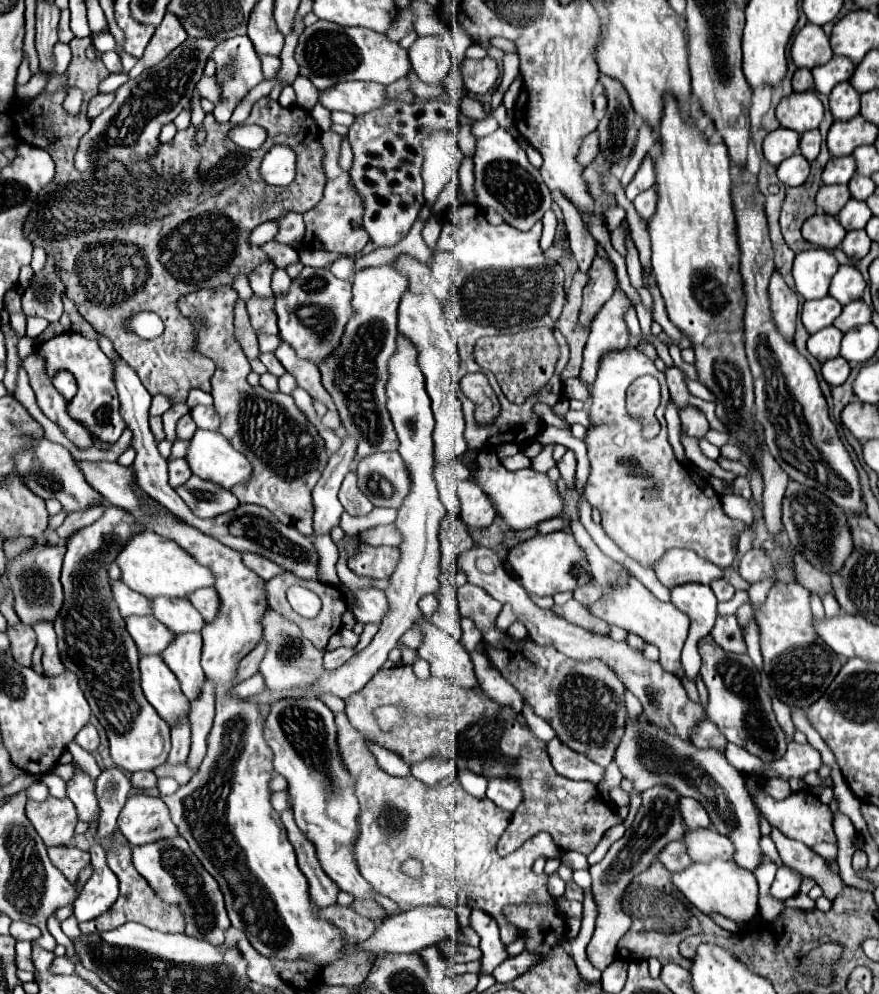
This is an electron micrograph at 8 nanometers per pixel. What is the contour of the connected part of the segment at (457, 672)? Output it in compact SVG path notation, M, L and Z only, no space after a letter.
M419 617L417 625L423 631L423 645L417 649L417 653L431 665L431 675L449 679L457 687L477 689L479 683L473 673L473 661L461 643L431 625L425 617Z

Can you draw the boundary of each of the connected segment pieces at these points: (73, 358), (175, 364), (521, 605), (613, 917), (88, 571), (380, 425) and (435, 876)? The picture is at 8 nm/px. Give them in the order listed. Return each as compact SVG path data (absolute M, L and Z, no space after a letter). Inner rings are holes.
M67 331L67 333L61 333L61 335L49 339L49 341L43 341L37 351L45 361L45 369L47 369L49 379L53 379L55 373L61 369L71 371L77 379L79 391L68 404L67 413L75 421L87 425L87 431L95 439L117 441L125 429L125 421L119 413L121 405L117 401L117 389L115 389L115 367L113 367L113 361L101 351L99 343L85 339L75 331Z
M73 39L71 51L73 59L69 63L67 71L67 83L65 87L57 89L55 93L43 91L31 101L15 101L15 109L21 117L27 119L27 131L19 131L21 141L43 147L55 161L57 173L53 181L41 191L41 197L37 199L37 205L31 209L27 221L25 221L25 237L31 241L33 247L41 247L47 255L51 255L57 261L57 273L61 273L61 281L65 281L65 295L77 305L83 319L87 319L97 333L109 337L115 343L115 351L121 355L121 359L137 371L141 383L151 395L163 393L175 399L175 403L181 403L187 399L189 389L197 387L203 391L211 391L211 377L215 373L215 363L201 355L197 351L197 327L191 319L187 319L179 309L177 301L185 297L185 293L193 293L197 289L215 289L215 287L231 287L235 277L239 273L251 275L261 263L271 261L267 253L261 247L255 247L249 243L249 235L253 227L257 227L263 221L279 219L291 211L305 213L313 209L321 197L323 197L323 185L325 175L321 169L323 149L319 143L319 127L313 123L309 111L301 107L281 107L277 101L269 101L267 97L259 99L251 115L247 117L249 123L257 123L263 129L267 129L267 139L257 151L247 151L241 147L235 147L225 139L225 131L231 127L229 123L219 123L211 113L203 119L205 129L205 141L201 145L195 145L193 139L197 135L197 127L189 125L183 131L177 131L177 141L163 143L157 147L149 159L139 159L129 165L121 161L111 161L107 167L101 167L97 171L77 171L73 165L73 155L77 151L79 139L87 133L87 127L91 125L87 117L87 103L91 97L99 93L99 83L109 75L107 67L101 61L101 53L97 53L95 61L89 61L85 57L87 47L91 47L91 39ZM67 87L79 87L85 93L85 103L79 113L79 117L69 117L61 109L61 103L67 95ZM275 145L289 145L297 155L297 173L289 186L278 187L267 185L259 177L259 163L261 157L267 153L267 149ZM261 197L269 197L269 207L255 211L253 217L253 203ZM139 311L153 311L161 317L165 323L163 335L157 339L141 339L135 333L129 333L125 327L127 319L131 315L137 315Z
M477 545L477 547L461 553L453 567L467 573L469 583L483 588L494 599L503 603L503 609L501 609L496 619L496 625L500 631L506 632L513 621L521 621L527 627L529 637L539 645L553 645L555 649L559 649L561 653L565 653L565 655L569 655L573 659L597 657L597 659L603 659L609 665L615 665L621 681L641 701L643 713L655 725L661 725L667 731L677 733L683 739L689 739L691 727L705 717L703 707L699 703L689 701L689 697L687 697L687 693L685 693L685 689L681 685L681 679L667 673L667 671L663 671L657 661L649 663L649 661L643 659L641 653L633 651L627 643L617 643L617 641L613 641L609 637L595 637L589 631L565 621L563 617L557 617L557 613L539 609L531 601L531 597L525 593L525 589L515 581L515 577L509 573L505 563L501 561L501 557L493 549Z
M653 787L647 789L645 793L641 793L643 797L643 805L635 815L635 821L631 825L631 829L625 831L625 835L611 845L611 849L607 851L607 855L603 857L603 861L599 861L597 865L591 865L591 877L593 877L593 895L597 901L597 925L595 925L595 933L593 939L587 947L587 957L591 961L591 965L599 971L603 971L609 963L613 963L617 957L617 941L625 935L625 931L631 925L631 919L621 911L621 895L627 889L627 885L631 883L631 879L645 871L649 867L649 863L657 857L657 851L661 851L669 841L677 841L683 835L683 819L677 811L677 799L679 795L667 787Z
M107 505L105 513L101 519L95 523L71 533L65 541L67 553L63 561L63 575L61 583L65 589L65 603L61 613L55 619L55 633L57 633L57 647L63 665L73 671L79 677L81 691L85 693L85 699L91 705L93 715L99 719L99 723L107 731L109 739L109 749L111 749L111 759L115 761L117 767L135 773L135 771L153 771L155 767L163 765L167 761L169 749L171 749L170 727L153 713L153 707L145 699L141 687L139 687L139 651L125 631L125 621L119 615L119 609L111 597L109 589L109 577L107 577L107 567L115 561L117 553L123 549L125 541L143 531L143 525L139 525L127 511L117 509L113 505Z
M393 265L371 267L355 273L353 279L353 315L337 349L321 361L321 383L337 405L341 425L349 437L357 439L357 457L377 451L397 451L397 433L387 411L385 385L389 379L389 357L397 351L397 305L407 289L407 279Z
M345 713L337 717L337 749L345 769L355 781L355 795L361 805L353 859L359 873L377 893L393 899L403 911L419 905L457 907L460 903L471 909L481 909L497 921L503 943L511 943L519 935L503 917L505 905L551 901L546 886L548 876L533 873L537 857L561 855L561 849L557 851L549 833L531 837L503 859L497 855L495 847L507 827L509 813L489 799L477 799L465 793L457 773L449 775L433 789L415 777L387 775L377 767L375 757L365 745L365 737L351 727ZM409 857L423 861L425 875L421 879L411 879L401 873L401 863Z

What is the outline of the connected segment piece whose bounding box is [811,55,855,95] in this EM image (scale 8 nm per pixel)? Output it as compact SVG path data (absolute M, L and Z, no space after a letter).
M837 55L829 63L811 69L815 77L815 89L823 95L829 95L837 83L849 81L853 71L855 71L855 65L847 57L837 57Z

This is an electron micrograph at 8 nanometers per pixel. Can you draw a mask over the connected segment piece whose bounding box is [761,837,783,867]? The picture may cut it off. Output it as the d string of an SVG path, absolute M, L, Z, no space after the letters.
M761 837L761 849L763 849L763 853L765 853L777 867L783 865L783 861L781 861L781 857L779 857L779 853L777 853L771 837Z

